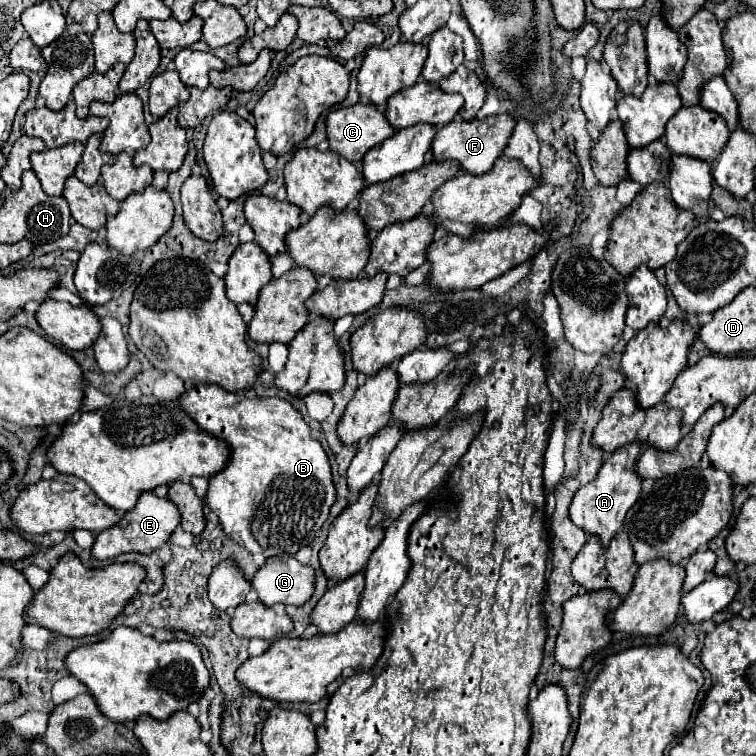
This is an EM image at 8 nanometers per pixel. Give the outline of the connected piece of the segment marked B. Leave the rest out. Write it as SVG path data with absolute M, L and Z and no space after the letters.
M218 385L190 387L180 397L180 405L204 431L226 439L232 449L226 469L208 481L210 487L206 495L206 505L220 517L224 533L238 537L250 553L262 553L266 559L274 555L294 555L300 547L310 545L336 501L336 489L328 455L320 441L312 439L310 427L304 423L300 411L278 397L248 399L244 393L228 393Z

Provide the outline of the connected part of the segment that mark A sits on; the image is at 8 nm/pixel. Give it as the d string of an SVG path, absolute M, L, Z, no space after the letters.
M628 443L620 449L616 449L612 455L608 455L602 463L602 467L598 469L598 475L594 481L590 481L588 485L580 487L570 503L570 519L576 527L584 529L586 533L598 535L600 541L604 543L604 547L608 545L608 541L622 529L624 517L628 513L628 509L636 503L640 489L642 489L642 479L636 473L636 461L638 455L642 451L640 443Z

